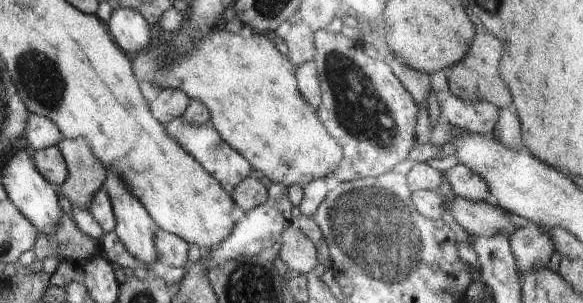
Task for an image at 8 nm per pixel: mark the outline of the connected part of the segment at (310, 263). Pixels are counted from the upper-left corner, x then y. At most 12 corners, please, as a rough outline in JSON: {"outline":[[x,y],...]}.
{"outline":[[296,224],[282,232],[278,256],[304,275],[319,264],[314,244]]}

